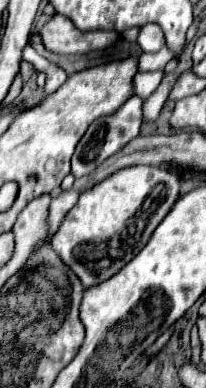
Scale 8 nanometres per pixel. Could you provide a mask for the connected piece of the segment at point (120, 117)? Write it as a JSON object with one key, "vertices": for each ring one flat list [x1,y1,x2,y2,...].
{"vertices":[[131,96,117,112,109,114,109,116,101,116,97,118,87,132,83,134,83,138,79,140,75,154,71,158,71,172,75,178,81,178,89,172,93,172,93,168,97,168,101,162,105,162,113,152,117,152,121,146,125,146,129,140,133,140,139,134,139,126,141,126,141,118,143,118,143,100,139,96]]}

